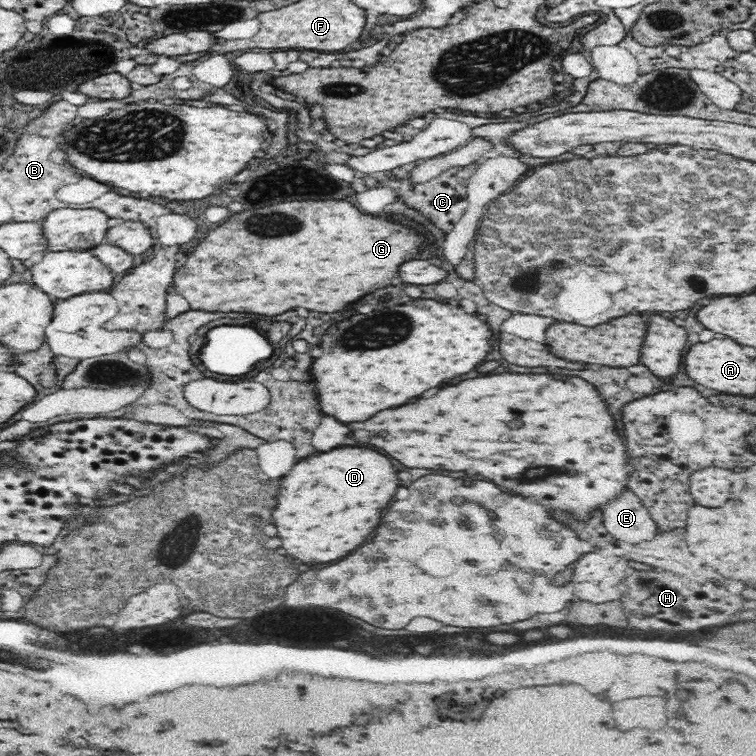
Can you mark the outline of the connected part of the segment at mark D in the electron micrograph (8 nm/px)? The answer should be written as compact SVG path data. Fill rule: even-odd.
M344 446L298 462L294 470L290 470L290 474L282 478L276 498L278 504L272 512L274 524L278 528L278 536L282 538L282 548L292 558L298 558L304 564L332 562L344 558L348 552L356 550L356 546L360 546L380 524L382 512L388 508L388 502L392 500L396 486L398 486L398 478L392 468L392 462L370 448Z

